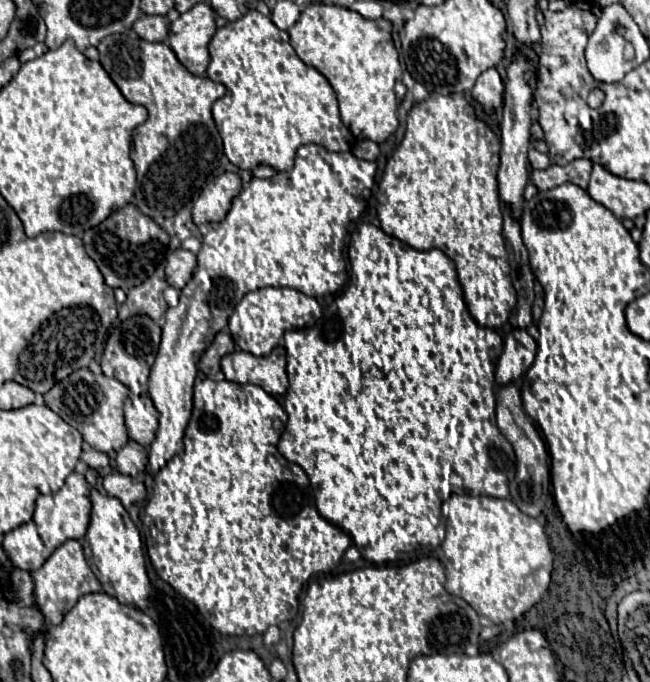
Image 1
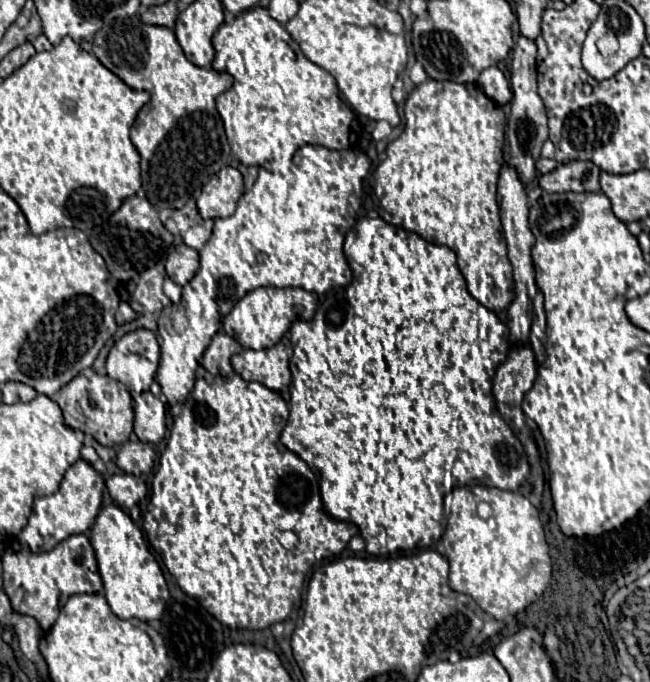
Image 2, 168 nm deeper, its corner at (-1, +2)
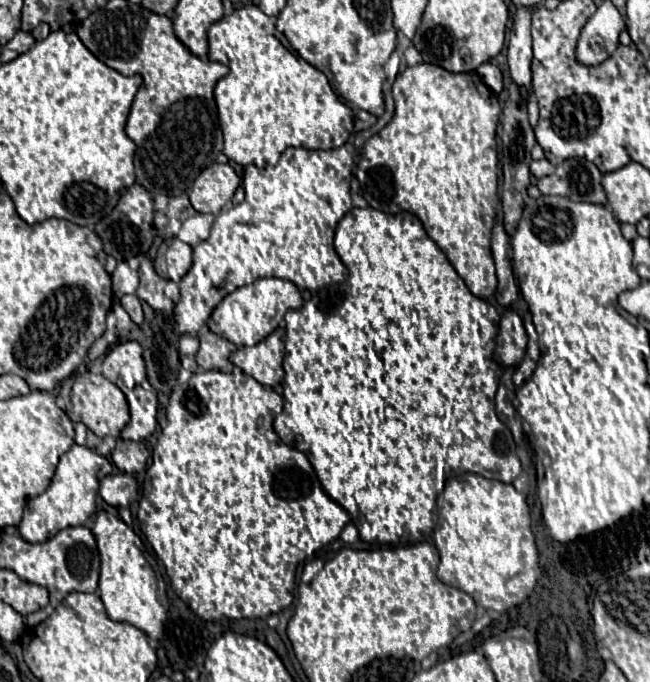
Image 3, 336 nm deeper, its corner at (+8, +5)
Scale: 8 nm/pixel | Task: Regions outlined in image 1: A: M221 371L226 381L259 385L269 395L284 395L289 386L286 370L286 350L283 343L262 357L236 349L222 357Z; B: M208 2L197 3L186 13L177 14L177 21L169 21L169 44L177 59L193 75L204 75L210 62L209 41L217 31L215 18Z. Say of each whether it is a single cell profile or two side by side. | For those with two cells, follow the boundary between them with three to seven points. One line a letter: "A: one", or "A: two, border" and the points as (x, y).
A: one
B: one

